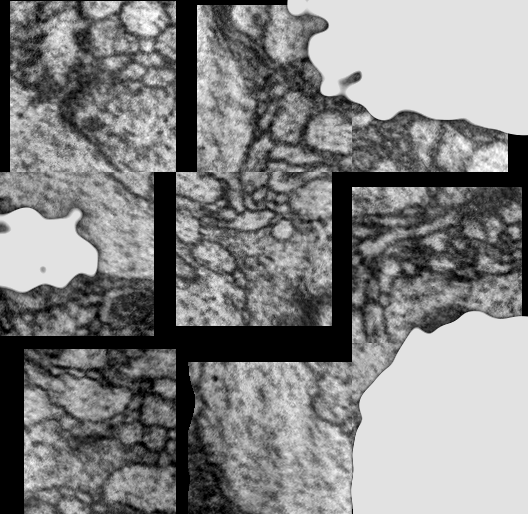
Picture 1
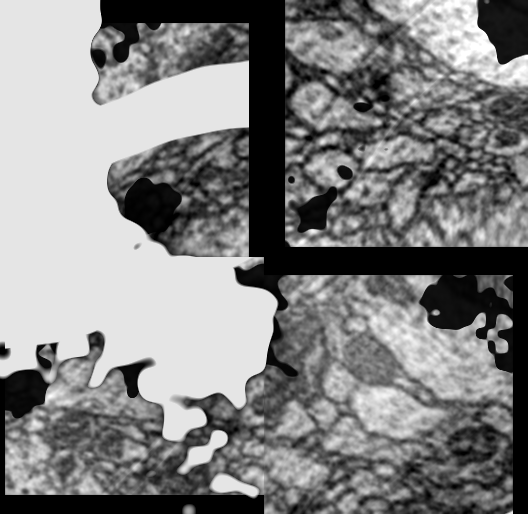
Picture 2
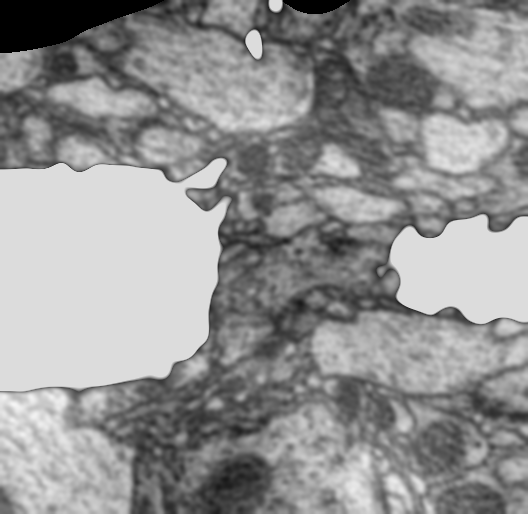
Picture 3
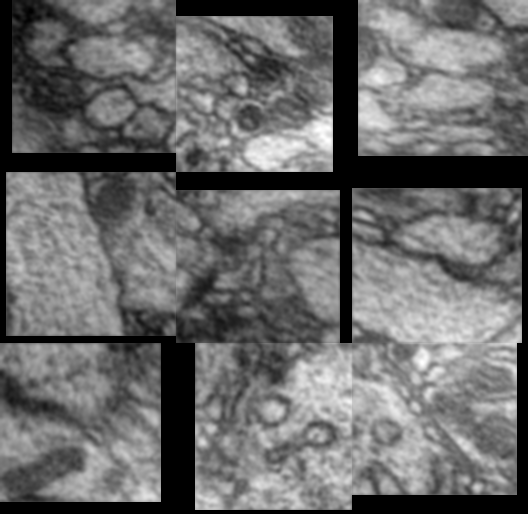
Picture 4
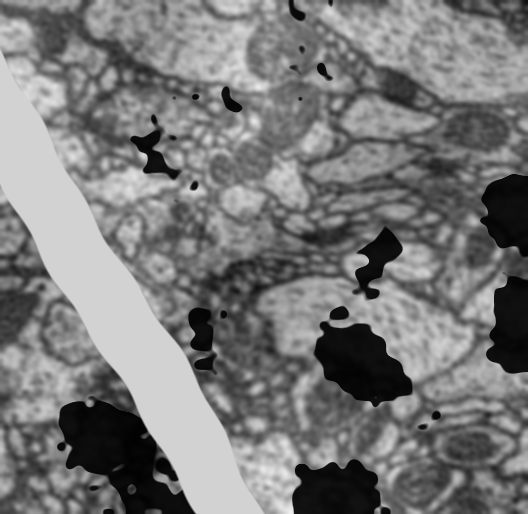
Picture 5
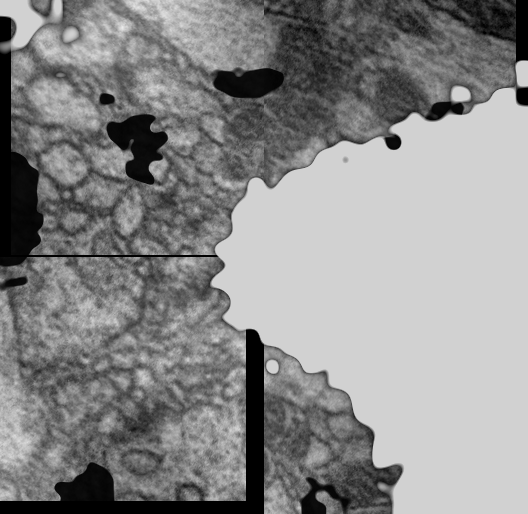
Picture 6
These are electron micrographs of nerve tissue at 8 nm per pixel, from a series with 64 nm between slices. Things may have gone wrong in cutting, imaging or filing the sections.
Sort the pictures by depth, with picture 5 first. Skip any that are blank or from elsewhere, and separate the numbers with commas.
5, 4, 6, 2, 1, 3

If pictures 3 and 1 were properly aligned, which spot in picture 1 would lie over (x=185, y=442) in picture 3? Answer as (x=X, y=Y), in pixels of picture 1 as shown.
(x=395, y=269)

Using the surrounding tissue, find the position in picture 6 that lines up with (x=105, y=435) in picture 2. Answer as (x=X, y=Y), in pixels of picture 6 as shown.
(x=296, y=431)

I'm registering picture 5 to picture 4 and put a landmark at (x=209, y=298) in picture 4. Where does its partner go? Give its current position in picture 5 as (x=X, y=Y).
(x=113, y=385)

